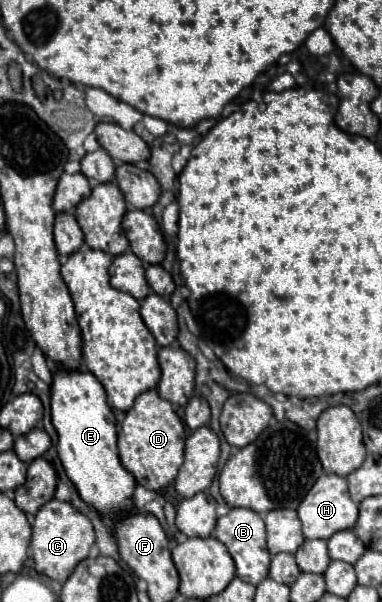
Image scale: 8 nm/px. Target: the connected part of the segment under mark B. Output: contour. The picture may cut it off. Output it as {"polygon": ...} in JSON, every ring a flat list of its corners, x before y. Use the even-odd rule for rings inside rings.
{"polygon":[[232,508,228,514,221,517,217,516,218,522,212,536,218,538,228,548,236,564,236,576,252,586,258,586,268,576,268,564,270,564,270,554,266,550,266,528,262,516,248,508]]}

